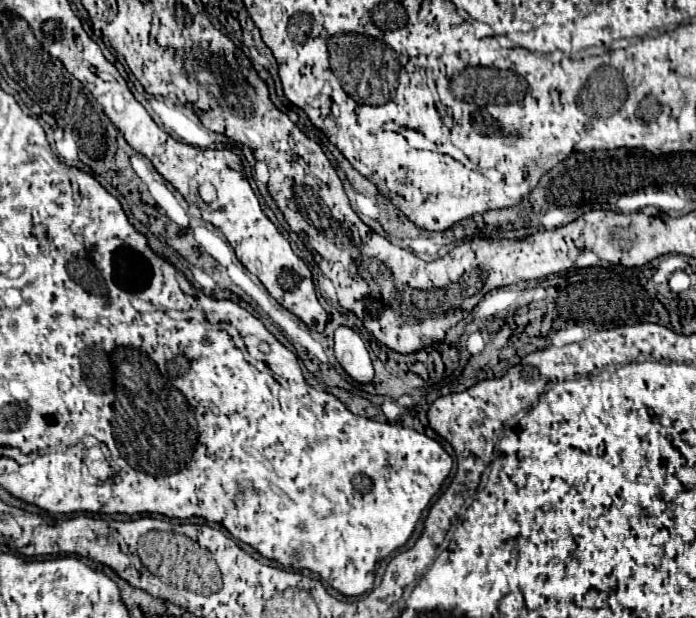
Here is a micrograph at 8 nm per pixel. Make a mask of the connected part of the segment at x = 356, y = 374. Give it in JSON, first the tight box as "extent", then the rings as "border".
{"extent":[335,328,373,384],"border":[[[351,328],[335,330],[335,358],[343,366],[343,370],[357,382],[367,384],[373,380],[373,366],[369,358],[369,350],[357,332]]]}

